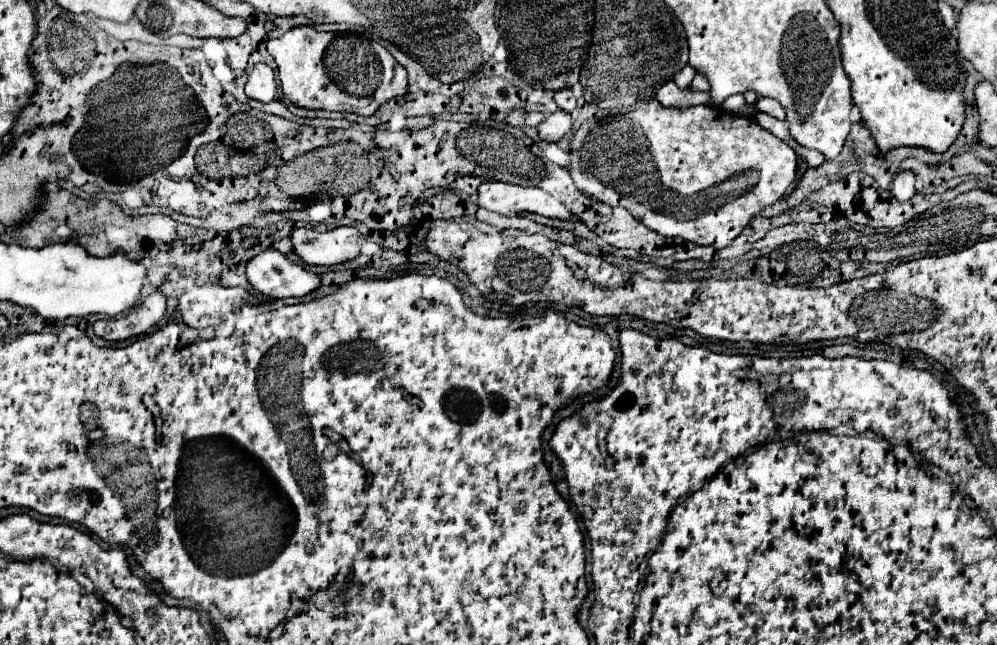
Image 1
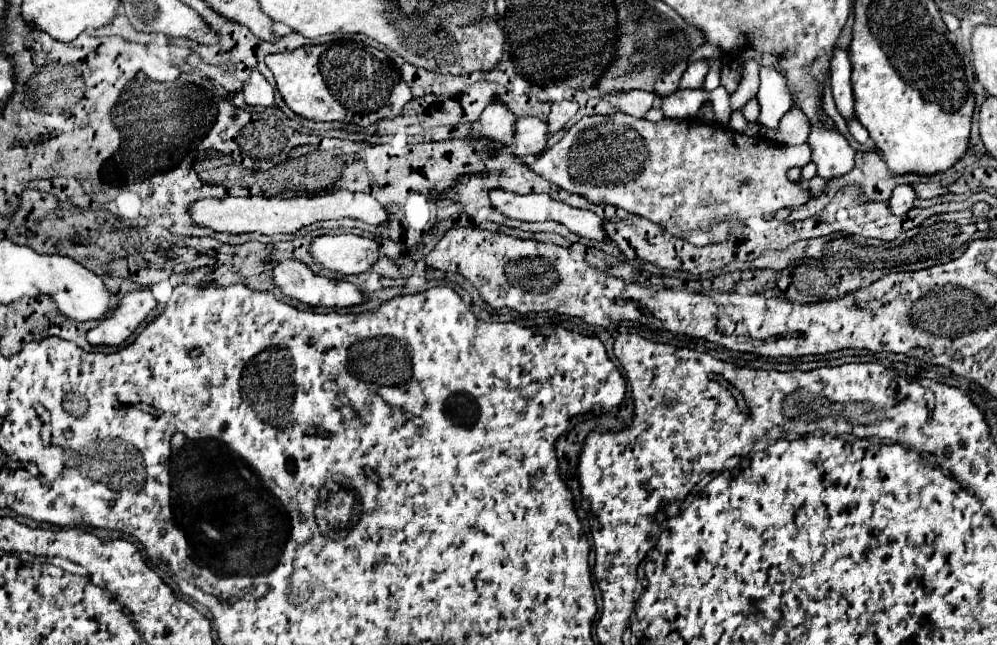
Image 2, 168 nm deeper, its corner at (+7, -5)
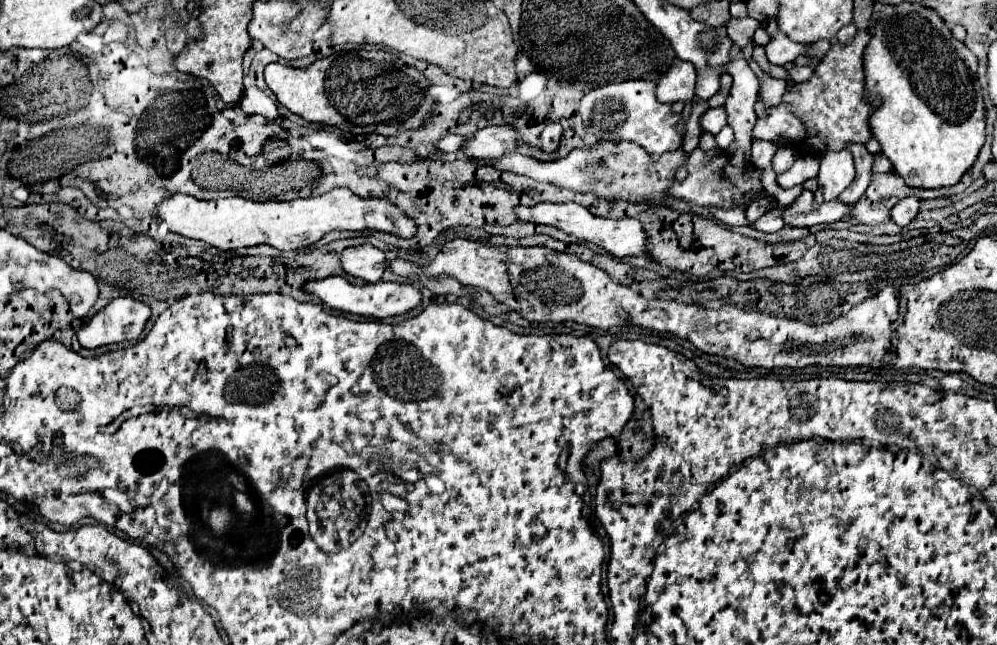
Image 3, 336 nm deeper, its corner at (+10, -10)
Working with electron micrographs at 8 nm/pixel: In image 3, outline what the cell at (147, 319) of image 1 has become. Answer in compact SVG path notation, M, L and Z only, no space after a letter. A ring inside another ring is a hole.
M130 296L114 298L108 306L104 306L88 326L78 332L78 342L82 348L94 350L106 344L120 344L128 340L136 340L146 320L150 318L150 306L134 300Z

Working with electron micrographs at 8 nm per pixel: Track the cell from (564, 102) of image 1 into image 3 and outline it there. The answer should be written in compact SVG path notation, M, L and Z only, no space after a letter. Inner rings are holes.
M550 122L544 132L542 132L542 138L540 138L540 148L546 150L546 152L552 152L558 148L558 142L560 142L560 134L562 134L562 126L560 122Z

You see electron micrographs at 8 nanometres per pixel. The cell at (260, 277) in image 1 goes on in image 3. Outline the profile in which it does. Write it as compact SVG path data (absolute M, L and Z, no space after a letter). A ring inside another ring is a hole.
M328 276L328 278L308 280L304 284L304 290L308 294L312 294L314 298L318 298L322 304L326 304L326 306L330 306L334 310L356 314L356 316L380 318L380 320L412 310L414 306L420 304L420 298L422 298L418 288L414 288L412 284L404 284L404 282L376 282L376 284L366 284L366 286L354 286L348 280L344 280L342 276Z

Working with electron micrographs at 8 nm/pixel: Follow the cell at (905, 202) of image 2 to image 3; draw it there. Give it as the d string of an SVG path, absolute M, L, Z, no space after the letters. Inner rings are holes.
M908 196L908 198L900 200L900 204L896 204L890 212L892 220L898 226L908 226L908 222L918 214L918 206L920 206L920 200L914 198L914 196Z

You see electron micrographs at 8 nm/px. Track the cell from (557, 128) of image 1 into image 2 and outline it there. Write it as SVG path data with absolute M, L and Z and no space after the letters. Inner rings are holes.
M519 117L515 121L515 147L513 155L527 157L539 155L545 149L547 125L537 117Z

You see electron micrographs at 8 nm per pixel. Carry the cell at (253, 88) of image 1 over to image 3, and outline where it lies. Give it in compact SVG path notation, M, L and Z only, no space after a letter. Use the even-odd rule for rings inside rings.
M256 86L244 90L240 106L242 106L242 110L246 114L260 114L260 116L264 116L268 120L274 120L278 116L274 100L268 94L264 94L260 88L256 88Z

